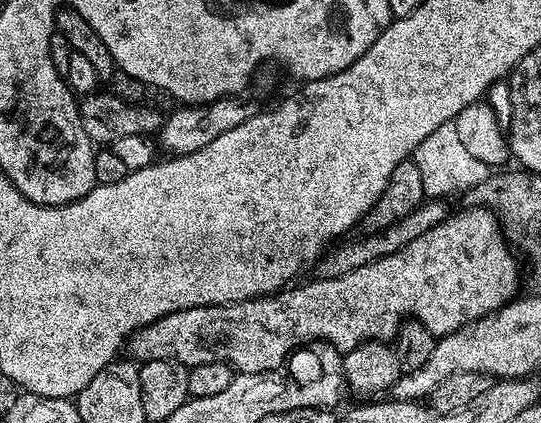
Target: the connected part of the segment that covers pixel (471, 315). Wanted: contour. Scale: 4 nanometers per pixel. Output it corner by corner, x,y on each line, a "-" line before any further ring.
462,207
459,213
451,212
438,226
413,239
394,254
377,258
339,277
317,280
299,289
290,287
268,297
253,297
250,301
172,311
132,334
128,342
129,356
138,363
156,359
175,361
187,367
221,363
238,373
273,373
287,364
290,349
297,350
303,343
314,343
310,341
317,337
319,342
331,345
344,355
365,341
389,342
397,338
402,322
407,319
419,321
435,335
455,333
465,325
472,325
480,318
495,313
502,305
510,304
519,296
520,261
512,252
498,218
490,210

